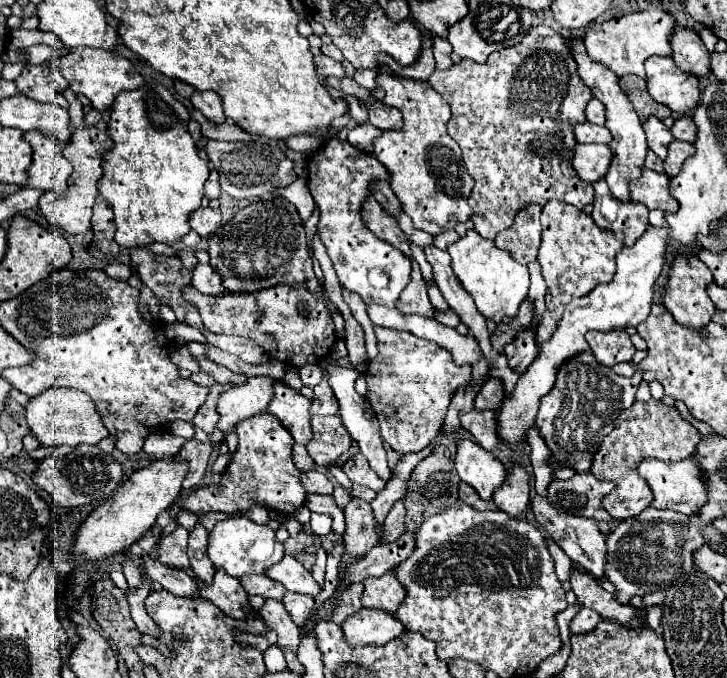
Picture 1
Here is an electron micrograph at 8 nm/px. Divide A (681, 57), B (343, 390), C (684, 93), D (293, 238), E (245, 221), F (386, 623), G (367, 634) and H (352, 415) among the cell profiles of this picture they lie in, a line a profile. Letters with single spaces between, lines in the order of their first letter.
A
B H
C
D E
F G

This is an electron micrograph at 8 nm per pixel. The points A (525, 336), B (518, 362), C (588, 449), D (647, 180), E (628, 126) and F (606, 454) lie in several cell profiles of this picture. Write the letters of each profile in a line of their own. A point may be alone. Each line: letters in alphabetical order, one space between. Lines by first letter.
A B
C
D
E
F

